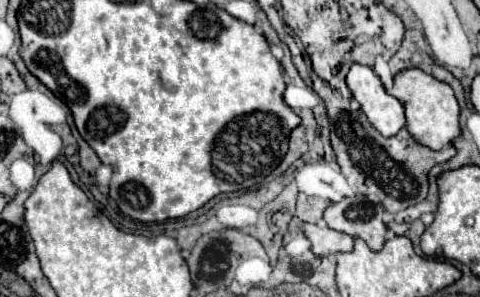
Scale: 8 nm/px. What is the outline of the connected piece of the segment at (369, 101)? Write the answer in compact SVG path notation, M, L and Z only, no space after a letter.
M352 64L346 76L346 84L370 124L382 136L394 136L400 132L400 128L406 124L404 106L400 104L400 100L384 90L380 78L374 74L372 68Z

